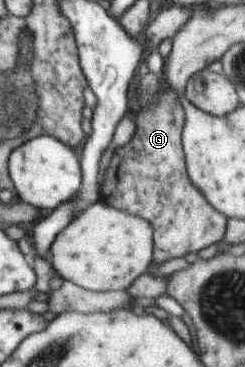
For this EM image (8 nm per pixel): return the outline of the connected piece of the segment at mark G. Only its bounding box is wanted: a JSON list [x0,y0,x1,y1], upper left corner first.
[101,88,229,262]

